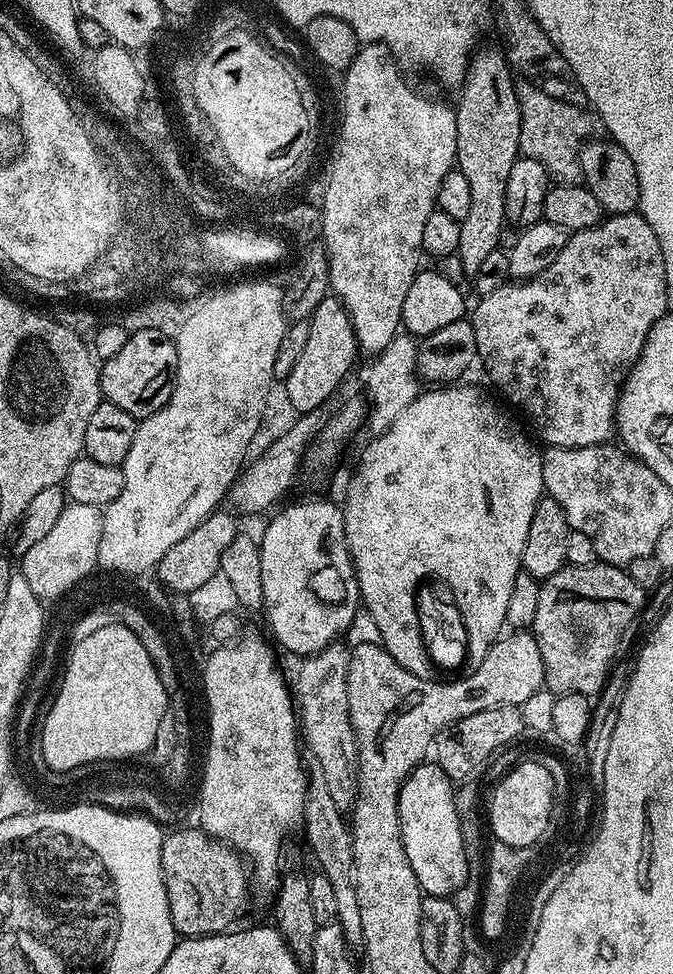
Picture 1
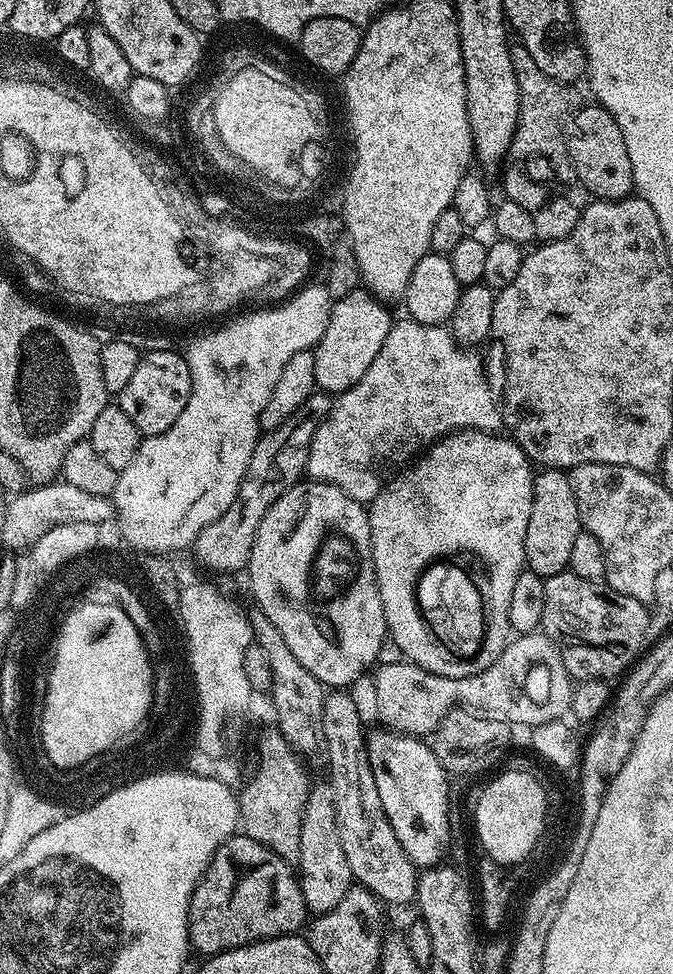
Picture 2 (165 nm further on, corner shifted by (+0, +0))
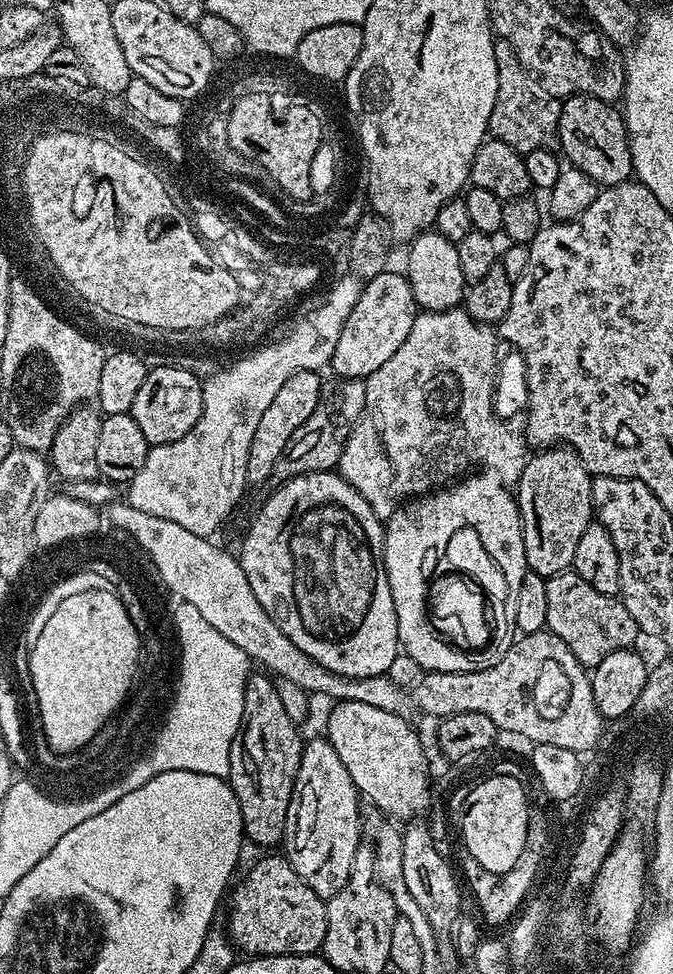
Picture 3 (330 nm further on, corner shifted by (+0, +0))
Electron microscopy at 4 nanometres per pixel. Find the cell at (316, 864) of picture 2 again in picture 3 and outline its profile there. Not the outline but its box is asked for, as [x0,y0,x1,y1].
[282,738,362,902]

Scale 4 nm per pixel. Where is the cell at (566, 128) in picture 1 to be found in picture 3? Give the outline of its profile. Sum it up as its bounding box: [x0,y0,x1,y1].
[488,39,560,154]

